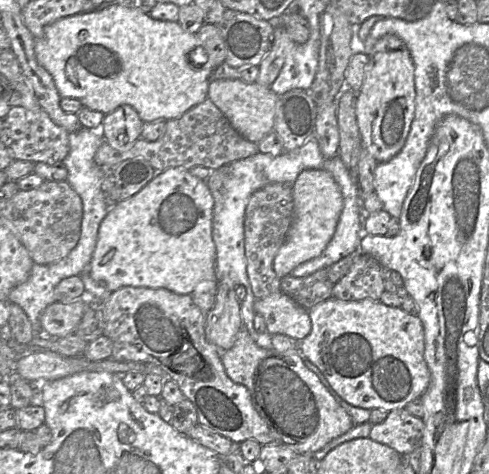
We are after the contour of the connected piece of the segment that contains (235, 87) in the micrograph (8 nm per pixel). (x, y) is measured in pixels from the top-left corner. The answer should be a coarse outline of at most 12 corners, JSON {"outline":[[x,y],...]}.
{"outline":[[211,77],[208,98],[258,143],[273,131],[278,95],[241,79]]}

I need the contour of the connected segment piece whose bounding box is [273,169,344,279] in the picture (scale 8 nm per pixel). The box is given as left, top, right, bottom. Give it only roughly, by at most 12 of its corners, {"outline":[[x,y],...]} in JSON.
{"outline":[[303,170],[279,279],[324,251],[344,205],[331,173]]}

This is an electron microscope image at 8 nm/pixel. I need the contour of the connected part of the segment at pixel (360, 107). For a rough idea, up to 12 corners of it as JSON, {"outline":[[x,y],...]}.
{"outline":[[398,36],[368,55],[356,119],[378,163],[403,148],[414,64]]}

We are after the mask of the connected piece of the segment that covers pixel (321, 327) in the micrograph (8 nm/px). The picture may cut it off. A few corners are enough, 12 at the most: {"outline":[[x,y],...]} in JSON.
{"outline":[[310,308],[298,350],[349,404],[389,412],[430,383],[418,316]]}

